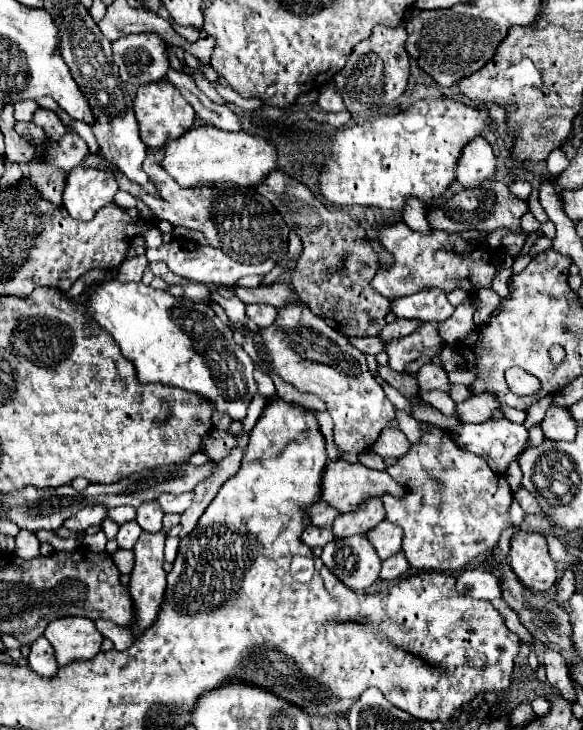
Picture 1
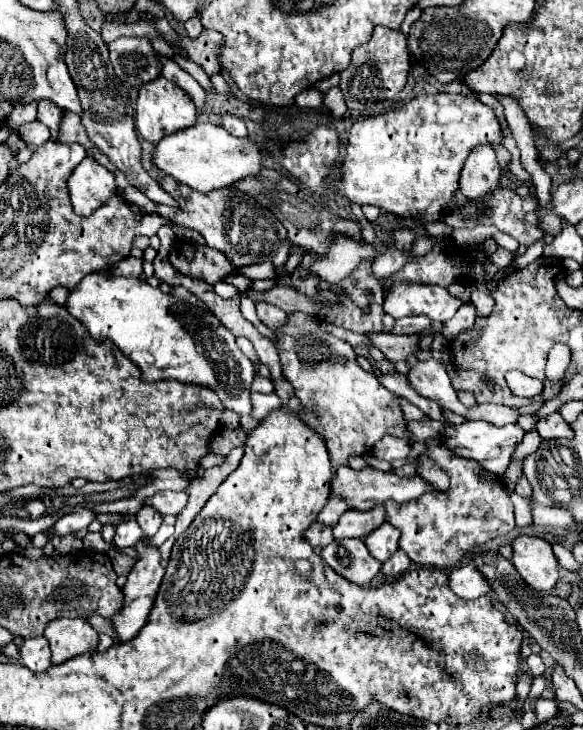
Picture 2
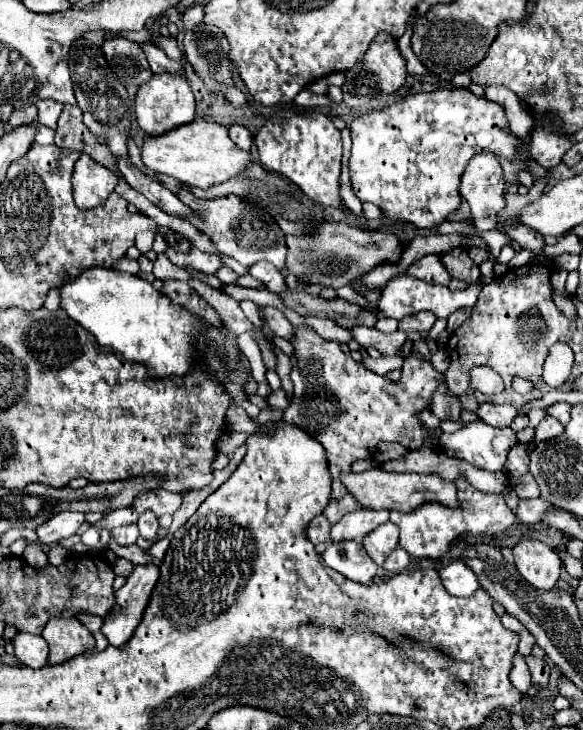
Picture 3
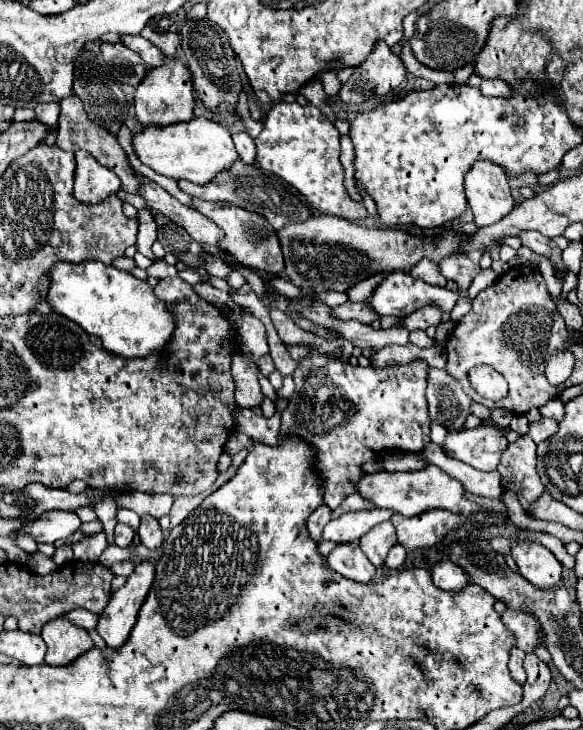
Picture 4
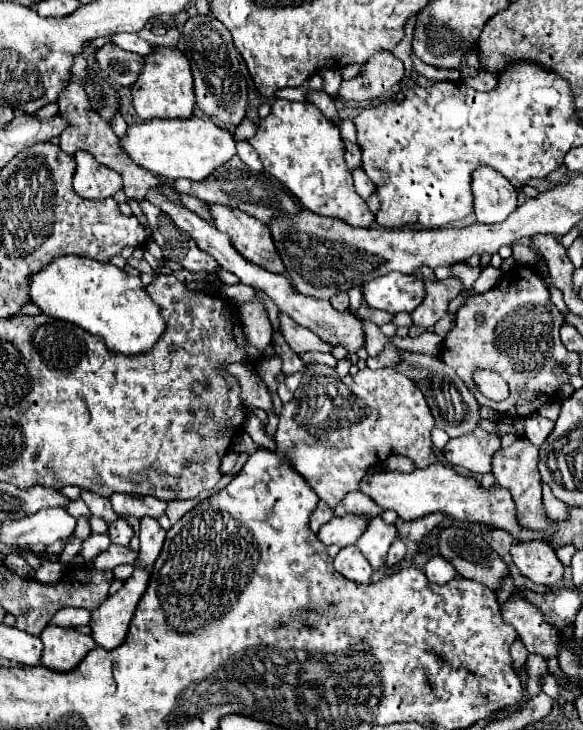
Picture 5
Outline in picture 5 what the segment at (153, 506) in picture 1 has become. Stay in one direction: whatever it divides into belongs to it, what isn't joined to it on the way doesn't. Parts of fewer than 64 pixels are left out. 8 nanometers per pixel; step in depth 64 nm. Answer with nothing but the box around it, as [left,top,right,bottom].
[136,518,166,566]

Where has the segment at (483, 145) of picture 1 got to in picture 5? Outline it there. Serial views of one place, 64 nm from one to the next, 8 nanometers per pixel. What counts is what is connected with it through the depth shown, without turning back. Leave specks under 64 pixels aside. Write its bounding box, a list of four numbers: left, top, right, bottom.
[472,166,518,224]

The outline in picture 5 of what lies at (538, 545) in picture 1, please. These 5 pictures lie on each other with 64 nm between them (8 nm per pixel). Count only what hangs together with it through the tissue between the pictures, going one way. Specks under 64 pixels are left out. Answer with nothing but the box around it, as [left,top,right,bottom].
[510,542,564,588]

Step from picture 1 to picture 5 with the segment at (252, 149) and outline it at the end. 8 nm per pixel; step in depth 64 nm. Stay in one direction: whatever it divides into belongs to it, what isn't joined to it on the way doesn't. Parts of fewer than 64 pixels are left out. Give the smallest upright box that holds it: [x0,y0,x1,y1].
[120,118,236,180]

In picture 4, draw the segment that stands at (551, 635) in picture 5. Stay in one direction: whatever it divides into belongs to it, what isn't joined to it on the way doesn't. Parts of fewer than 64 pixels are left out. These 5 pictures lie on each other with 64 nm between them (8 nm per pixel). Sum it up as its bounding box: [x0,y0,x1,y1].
[502,610,540,652]

